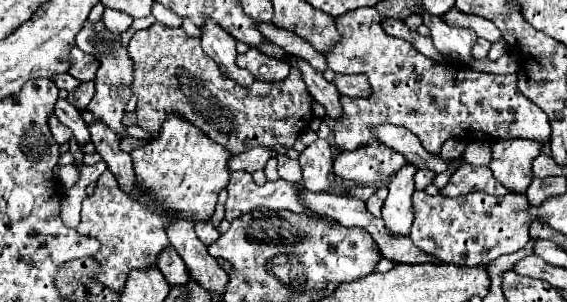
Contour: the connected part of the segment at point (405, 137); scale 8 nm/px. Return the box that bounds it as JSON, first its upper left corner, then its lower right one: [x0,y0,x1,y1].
[375,124,465,174]

